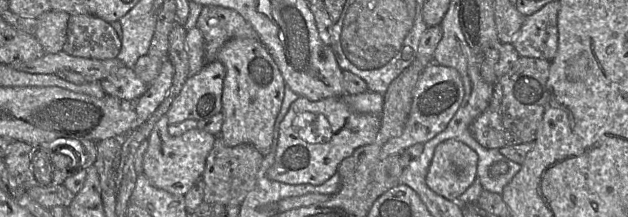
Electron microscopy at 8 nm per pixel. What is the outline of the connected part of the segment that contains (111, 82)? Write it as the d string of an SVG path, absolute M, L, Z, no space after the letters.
M126 66L118 68L99 83L106 95L128 102L135 102L148 88L133 69Z

